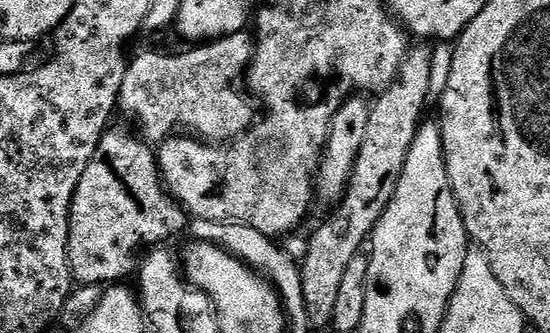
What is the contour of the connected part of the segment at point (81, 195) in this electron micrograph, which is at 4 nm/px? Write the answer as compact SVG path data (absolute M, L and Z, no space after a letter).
M109 129L100 136L100 144L94 153L94 157L90 161L90 165L86 165L86 173L82 173L82 181L78 181L78 189L72 198L72 212L68 218L68 260L70 261L70 269L72 270L72 278L80 285L116 285L121 282L120 279L132 267L132 254L139 249L143 243L152 243L148 245L160 245L163 239L172 239L175 235L184 235L188 230L190 216L179 203L175 202L166 190L164 180L160 177L160 164L158 155L155 150L143 138L131 135L128 131L115 131Z

